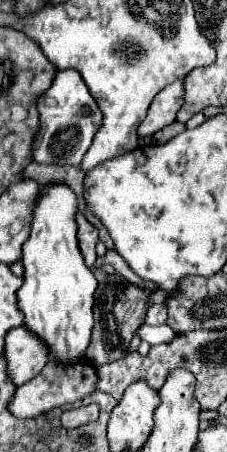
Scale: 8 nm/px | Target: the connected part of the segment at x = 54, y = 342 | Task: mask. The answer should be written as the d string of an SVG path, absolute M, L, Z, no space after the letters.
M51 185L47 187L37 205L35 205L35 217L31 225L31 237L23 245L23 285L17 291L17 307L23 313L25 321L23 325L37 335L49 349L51 357L57 363L73 365L85 357L87 347L91 345L91 329L93 329L93 295L97 289L97 279L91 269L85 267L81 261L81 251L77 249L77 225L73 221L73 215L77 213L77 197L67 185Z

